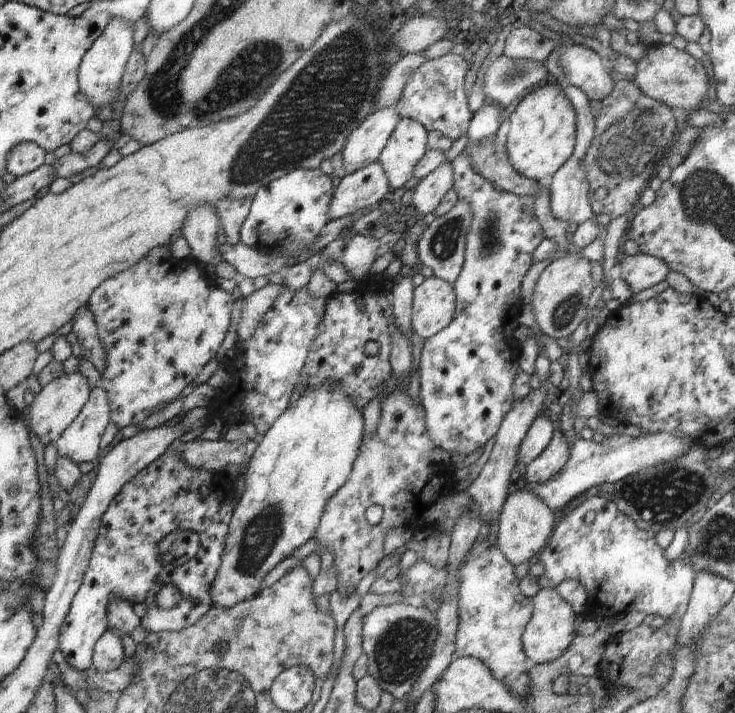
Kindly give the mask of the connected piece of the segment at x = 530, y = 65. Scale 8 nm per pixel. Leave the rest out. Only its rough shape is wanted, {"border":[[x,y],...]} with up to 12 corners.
{"border":[[502,54],[486,69],[485,103],[504,109],[546,80],[546,61]]}

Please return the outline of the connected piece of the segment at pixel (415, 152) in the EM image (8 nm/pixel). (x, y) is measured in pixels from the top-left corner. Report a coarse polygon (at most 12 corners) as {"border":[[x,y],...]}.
{"border":[[398,120],[378,164],[390,188],[412,178],[429,131]]}

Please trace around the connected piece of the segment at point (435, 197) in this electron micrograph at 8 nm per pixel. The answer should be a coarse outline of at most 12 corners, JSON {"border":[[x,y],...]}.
{"border":[[450,163],[440,164],[414,188],[420,215],[434,212],[453,187]]}

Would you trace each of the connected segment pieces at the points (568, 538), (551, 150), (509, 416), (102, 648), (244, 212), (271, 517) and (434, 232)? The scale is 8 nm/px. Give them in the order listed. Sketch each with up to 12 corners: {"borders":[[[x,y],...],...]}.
{"borders":[[[584,500],[535,560],[584,614],[682,620],[697,575],[614,502]],[[563,86],[528,93],[506,150],[539,181],[572,156],[576,112]],[[542,350],[539,389],[512,402],[476,480],[463,490],[482,521],[500,518],[522,469],[516,454],[548,396],[550,360]],[[106,629],[94,645],[98,672],[124,662],[121,634]],[[253,198],[218,200],[224,242],[240,242]],[[329,382],[253,452],[210,588],[234,608],[315,538],[364,415]],[[459,198],[418,238],[419,266],[453,285],[472,224]]]}

